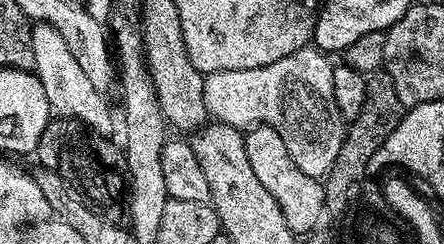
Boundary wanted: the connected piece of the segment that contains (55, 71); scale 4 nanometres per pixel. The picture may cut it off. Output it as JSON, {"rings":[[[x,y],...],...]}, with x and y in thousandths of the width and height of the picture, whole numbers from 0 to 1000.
{"rings":[[[81,90],[70,115],[70,176],[74,180],[74,299],[92,328],[92,361],[101,361],[101,393],[110,410],[117,455],[135,488],[171,484],[171,504],[185,508],[198,533],[214,533],[234,557],[261,545],[264,500],[250,488],[250,451],[241,439],[234,381],[209,361],[200,311],[173,262],[173,230],[155,213],[155,180],[146,180],[137,131],[128,131],[110,98]]]}

